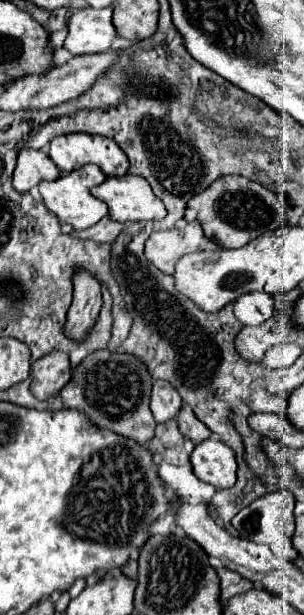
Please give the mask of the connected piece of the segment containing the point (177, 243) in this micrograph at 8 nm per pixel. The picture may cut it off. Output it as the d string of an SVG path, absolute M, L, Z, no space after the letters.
M189 222L185 230L161 230L153 232L145 242L145 256L165 274L175 272L175 262L191 252L199 250L217 250L219 244L205 238L201 224Z

